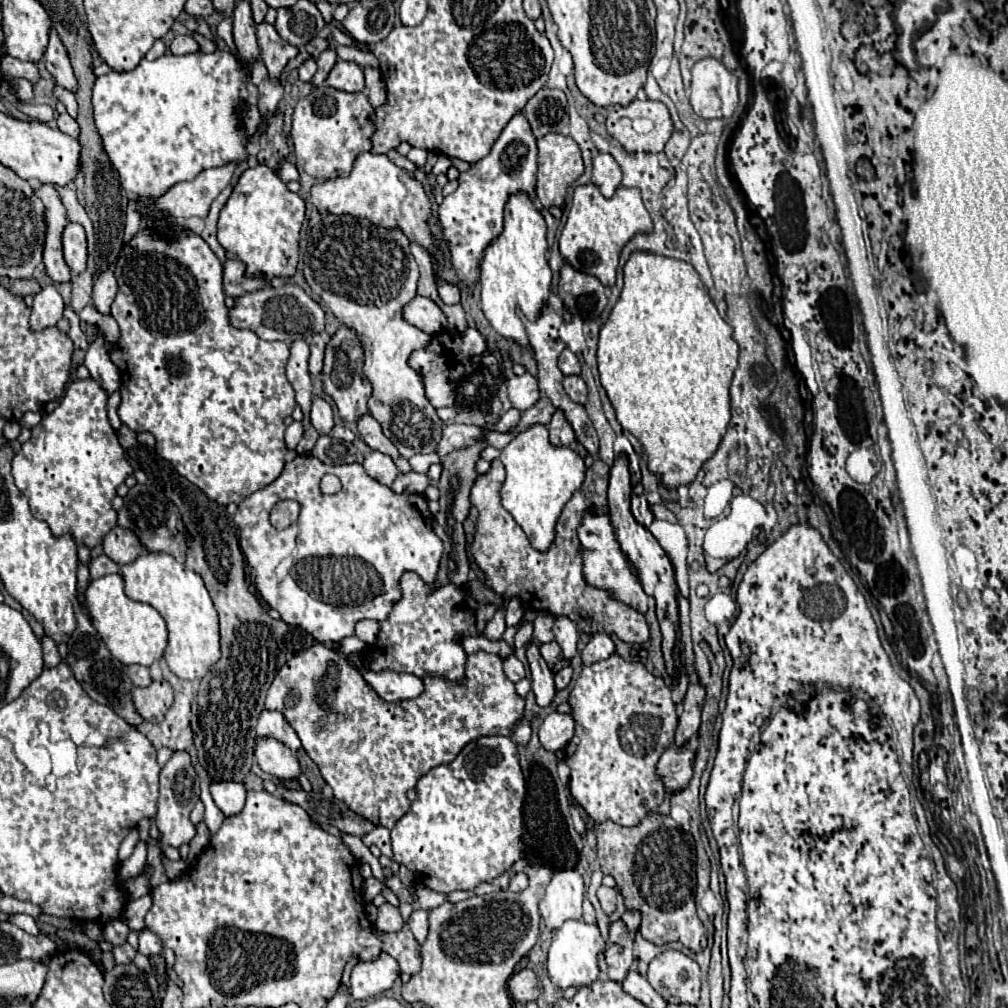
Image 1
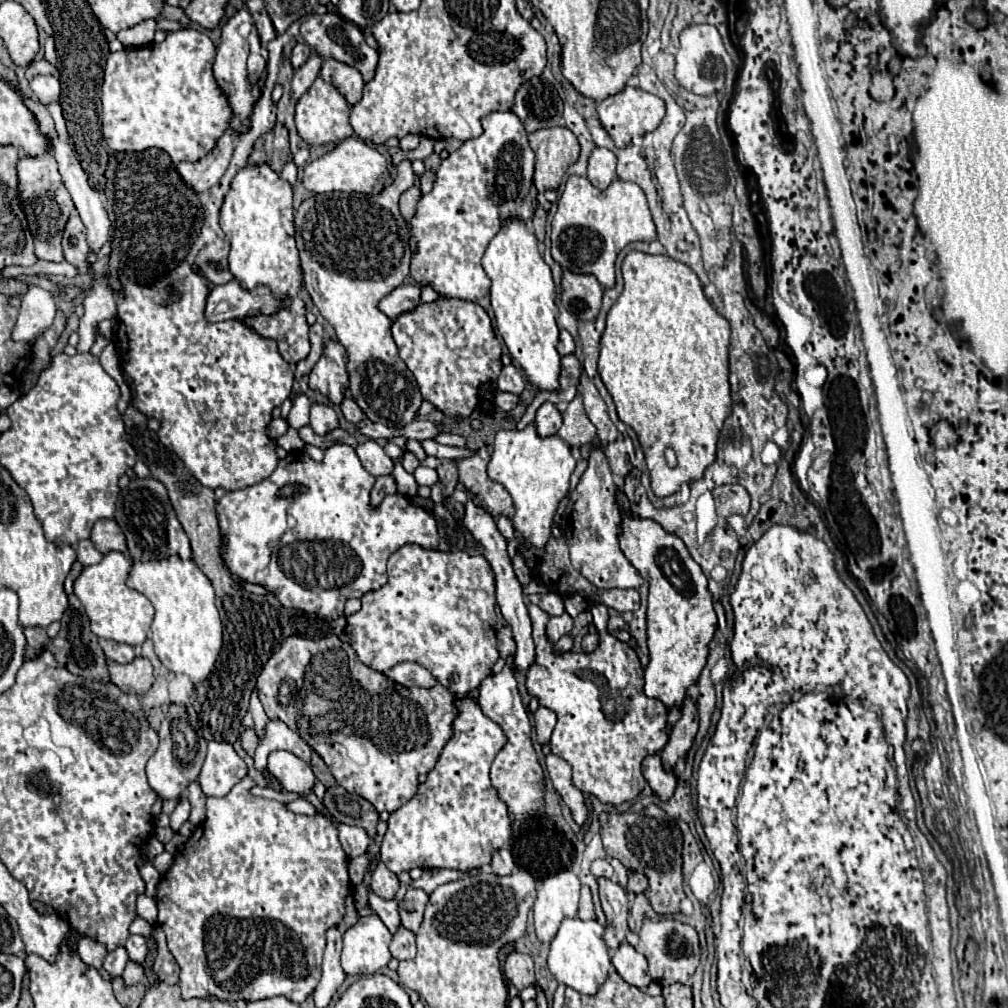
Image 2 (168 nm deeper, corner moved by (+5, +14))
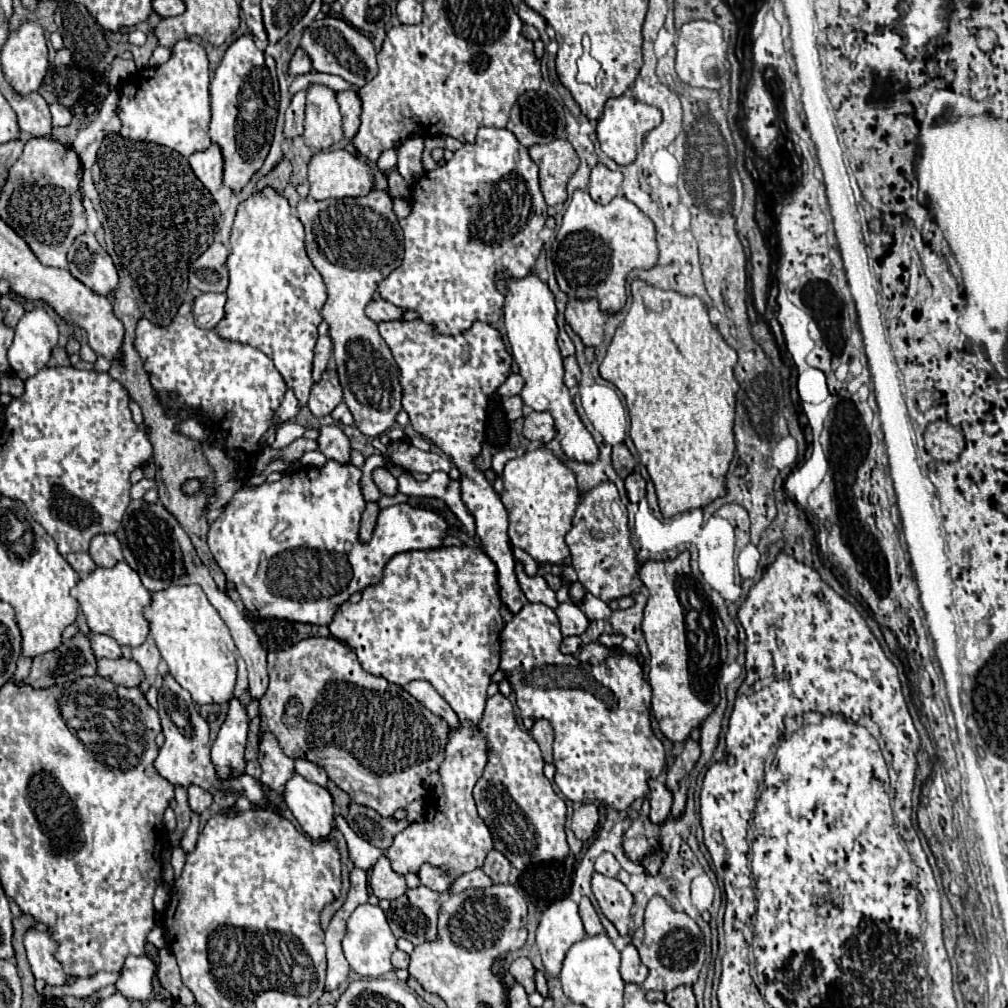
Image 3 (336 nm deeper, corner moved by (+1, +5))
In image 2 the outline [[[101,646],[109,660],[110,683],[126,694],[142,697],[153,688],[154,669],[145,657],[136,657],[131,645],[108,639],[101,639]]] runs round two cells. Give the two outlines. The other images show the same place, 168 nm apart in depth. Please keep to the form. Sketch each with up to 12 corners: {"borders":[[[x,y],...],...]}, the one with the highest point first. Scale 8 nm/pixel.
{"borders":[[[101,638],[110,661],[125,664],[134,661],[131,645]],[[149,659],[108,664],[110,683],[142,697],[153,688]]]}

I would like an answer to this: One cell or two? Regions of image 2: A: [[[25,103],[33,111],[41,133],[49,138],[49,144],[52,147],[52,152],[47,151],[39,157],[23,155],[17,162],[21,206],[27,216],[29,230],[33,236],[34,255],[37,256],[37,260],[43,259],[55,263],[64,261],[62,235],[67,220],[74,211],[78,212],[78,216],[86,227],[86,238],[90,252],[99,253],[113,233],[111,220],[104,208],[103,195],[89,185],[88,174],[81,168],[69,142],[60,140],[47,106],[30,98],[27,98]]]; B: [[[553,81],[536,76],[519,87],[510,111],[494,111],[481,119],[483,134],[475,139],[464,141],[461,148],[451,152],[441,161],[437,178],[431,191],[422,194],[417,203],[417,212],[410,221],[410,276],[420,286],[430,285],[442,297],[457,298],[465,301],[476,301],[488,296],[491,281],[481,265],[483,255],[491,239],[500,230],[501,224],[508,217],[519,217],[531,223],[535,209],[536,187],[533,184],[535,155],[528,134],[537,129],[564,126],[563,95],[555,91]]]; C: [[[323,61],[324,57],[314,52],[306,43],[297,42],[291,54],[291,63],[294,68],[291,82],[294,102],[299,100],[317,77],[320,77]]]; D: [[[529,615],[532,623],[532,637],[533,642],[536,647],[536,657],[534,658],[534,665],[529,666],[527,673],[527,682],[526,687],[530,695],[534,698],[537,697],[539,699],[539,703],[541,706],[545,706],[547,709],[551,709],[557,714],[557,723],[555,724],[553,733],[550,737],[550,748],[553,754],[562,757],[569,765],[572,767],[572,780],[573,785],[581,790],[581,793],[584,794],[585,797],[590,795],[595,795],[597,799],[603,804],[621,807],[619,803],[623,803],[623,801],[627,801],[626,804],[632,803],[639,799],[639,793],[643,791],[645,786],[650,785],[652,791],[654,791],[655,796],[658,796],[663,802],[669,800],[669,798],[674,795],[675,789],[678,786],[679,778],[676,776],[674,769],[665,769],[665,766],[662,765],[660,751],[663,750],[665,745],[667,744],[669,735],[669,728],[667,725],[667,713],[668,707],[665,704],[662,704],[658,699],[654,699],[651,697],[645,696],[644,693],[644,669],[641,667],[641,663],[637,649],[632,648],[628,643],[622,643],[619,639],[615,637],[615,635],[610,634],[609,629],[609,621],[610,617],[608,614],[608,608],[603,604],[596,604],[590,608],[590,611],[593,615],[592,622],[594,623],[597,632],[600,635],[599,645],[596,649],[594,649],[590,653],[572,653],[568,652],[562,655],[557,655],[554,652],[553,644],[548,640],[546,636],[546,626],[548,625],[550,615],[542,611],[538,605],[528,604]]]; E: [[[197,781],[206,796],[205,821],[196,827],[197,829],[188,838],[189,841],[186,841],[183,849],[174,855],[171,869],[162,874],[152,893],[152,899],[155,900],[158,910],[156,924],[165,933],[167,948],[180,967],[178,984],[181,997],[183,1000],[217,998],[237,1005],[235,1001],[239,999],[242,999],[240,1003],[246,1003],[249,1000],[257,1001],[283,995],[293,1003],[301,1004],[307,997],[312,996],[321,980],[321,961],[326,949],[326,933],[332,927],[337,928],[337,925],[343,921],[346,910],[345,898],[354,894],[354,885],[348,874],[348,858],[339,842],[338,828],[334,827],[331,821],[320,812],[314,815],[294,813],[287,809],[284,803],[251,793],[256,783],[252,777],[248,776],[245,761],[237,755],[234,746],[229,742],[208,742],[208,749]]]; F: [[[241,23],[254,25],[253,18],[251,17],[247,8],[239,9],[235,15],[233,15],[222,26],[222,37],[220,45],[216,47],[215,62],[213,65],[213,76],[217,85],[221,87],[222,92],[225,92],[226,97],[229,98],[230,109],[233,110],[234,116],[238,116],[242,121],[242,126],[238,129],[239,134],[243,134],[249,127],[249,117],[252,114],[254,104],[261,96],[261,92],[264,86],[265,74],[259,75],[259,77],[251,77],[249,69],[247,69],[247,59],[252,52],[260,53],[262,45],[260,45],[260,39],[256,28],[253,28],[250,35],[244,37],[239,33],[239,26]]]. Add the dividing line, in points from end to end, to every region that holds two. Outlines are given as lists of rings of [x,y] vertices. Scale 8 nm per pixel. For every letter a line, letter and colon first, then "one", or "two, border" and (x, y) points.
A: two, border (52, 152), (62, 183), (69, 193), (75, 210)
B: two, border (510, 109), (520, 120), (527, 134)
C: two, border (313, 51), (302, 65), (294, 70)
D: two, border (659, 752), (652, 752), (641, 762), (642, 776), (647, 783)
E: two, border (247, 776), (243, 777), (223, 796), (206, 796)
F: one

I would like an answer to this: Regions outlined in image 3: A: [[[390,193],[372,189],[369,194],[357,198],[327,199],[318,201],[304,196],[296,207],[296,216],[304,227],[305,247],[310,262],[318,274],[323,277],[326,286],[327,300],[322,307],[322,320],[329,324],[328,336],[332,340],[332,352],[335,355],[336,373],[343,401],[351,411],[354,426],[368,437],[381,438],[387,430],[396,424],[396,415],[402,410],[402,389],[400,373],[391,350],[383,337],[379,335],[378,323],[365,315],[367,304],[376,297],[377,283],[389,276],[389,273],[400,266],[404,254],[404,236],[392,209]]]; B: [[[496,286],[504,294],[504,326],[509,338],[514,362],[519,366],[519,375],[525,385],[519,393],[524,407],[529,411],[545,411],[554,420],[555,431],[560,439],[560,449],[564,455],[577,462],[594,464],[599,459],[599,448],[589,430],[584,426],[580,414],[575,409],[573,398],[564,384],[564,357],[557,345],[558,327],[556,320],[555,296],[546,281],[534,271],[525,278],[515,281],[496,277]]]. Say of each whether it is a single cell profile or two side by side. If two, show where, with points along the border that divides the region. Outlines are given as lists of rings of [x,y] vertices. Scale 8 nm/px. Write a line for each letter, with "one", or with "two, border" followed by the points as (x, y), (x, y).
A: one
B: one

